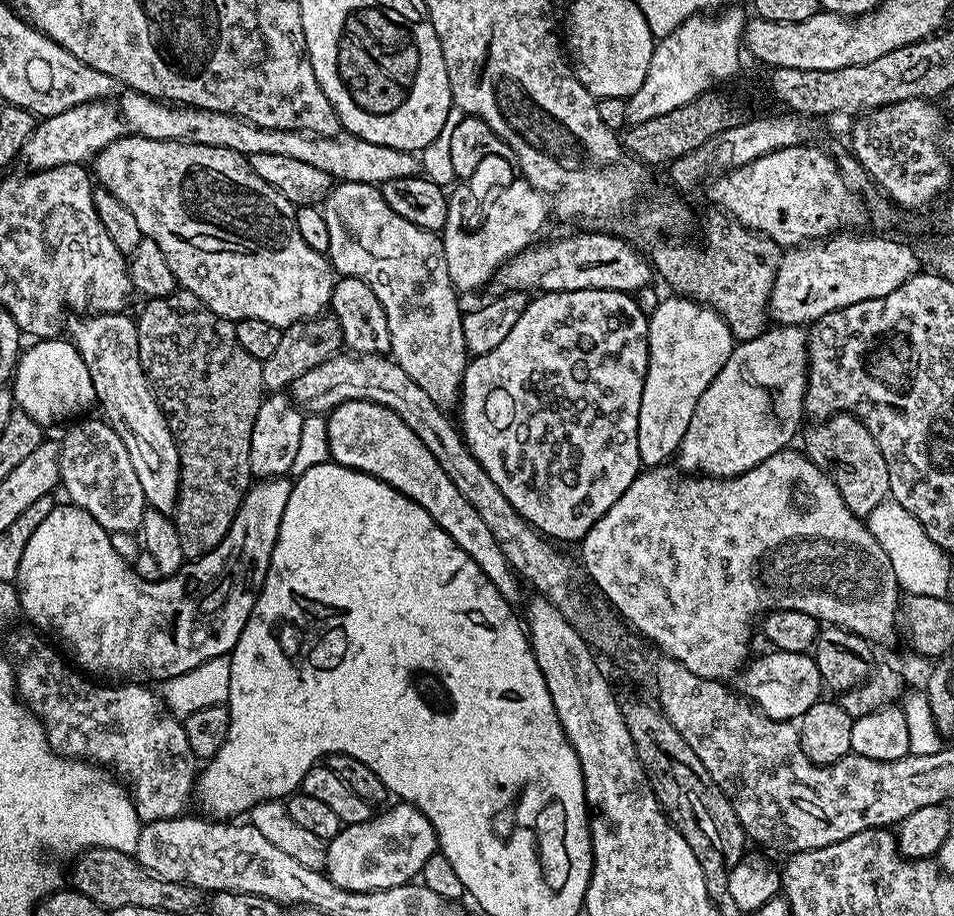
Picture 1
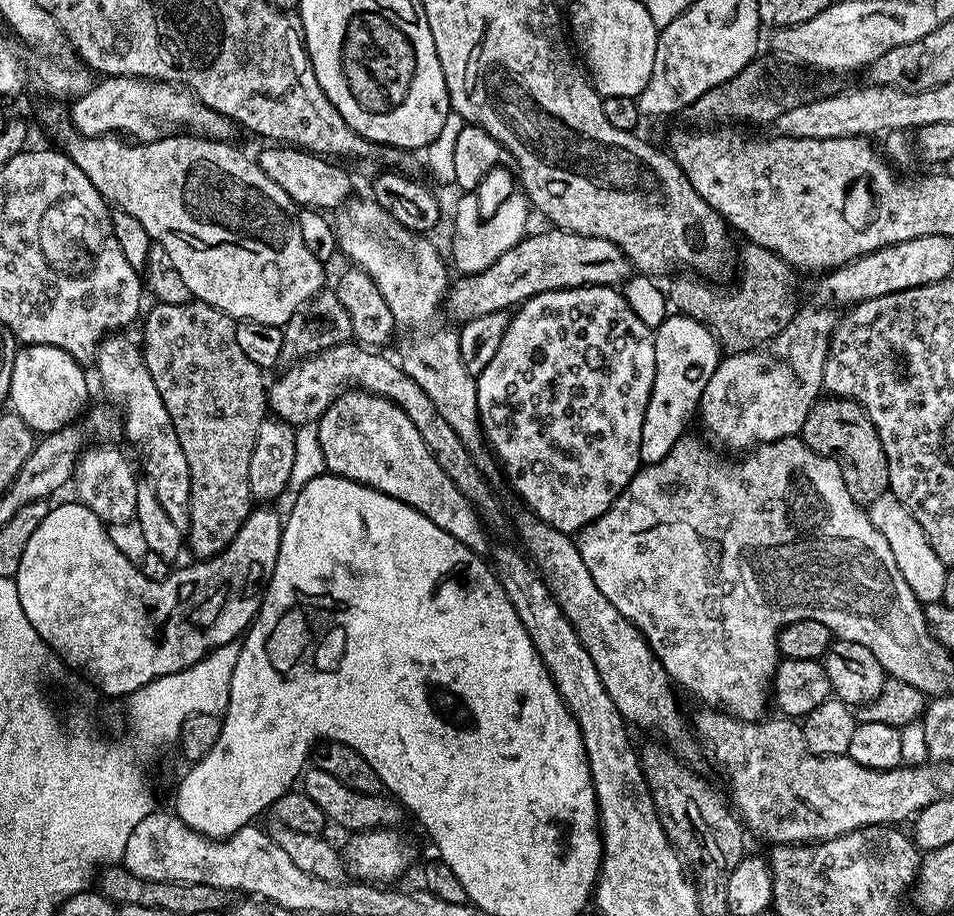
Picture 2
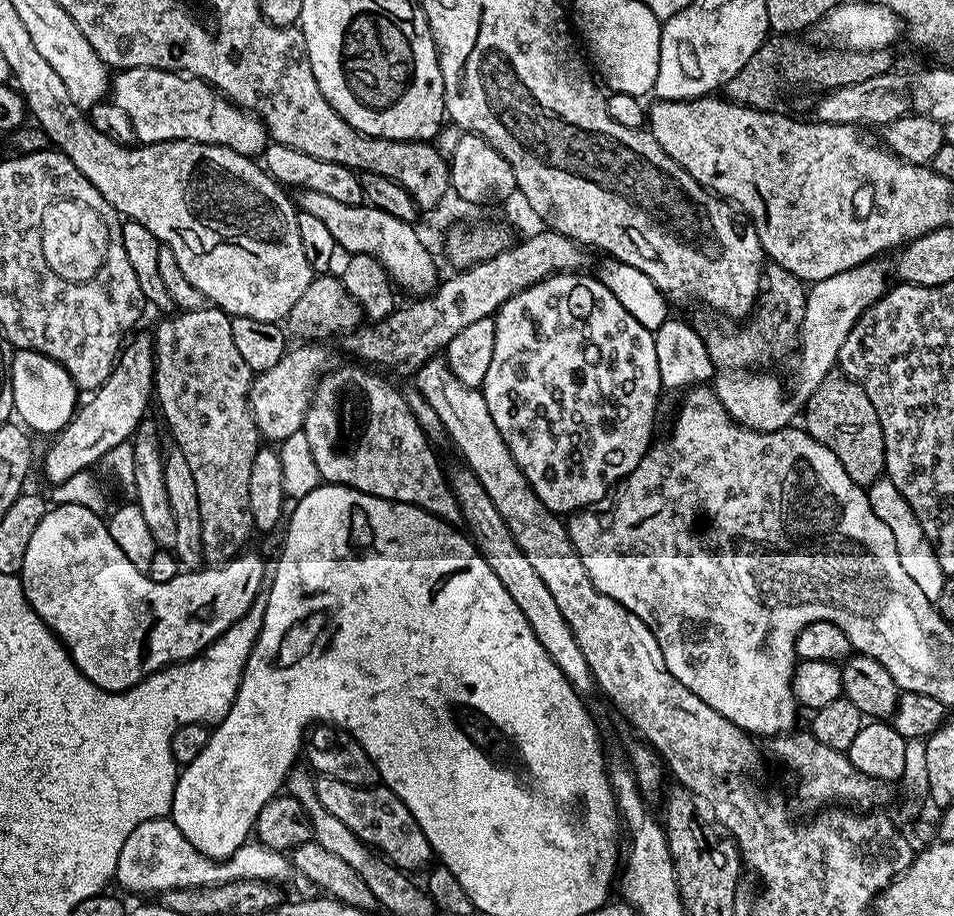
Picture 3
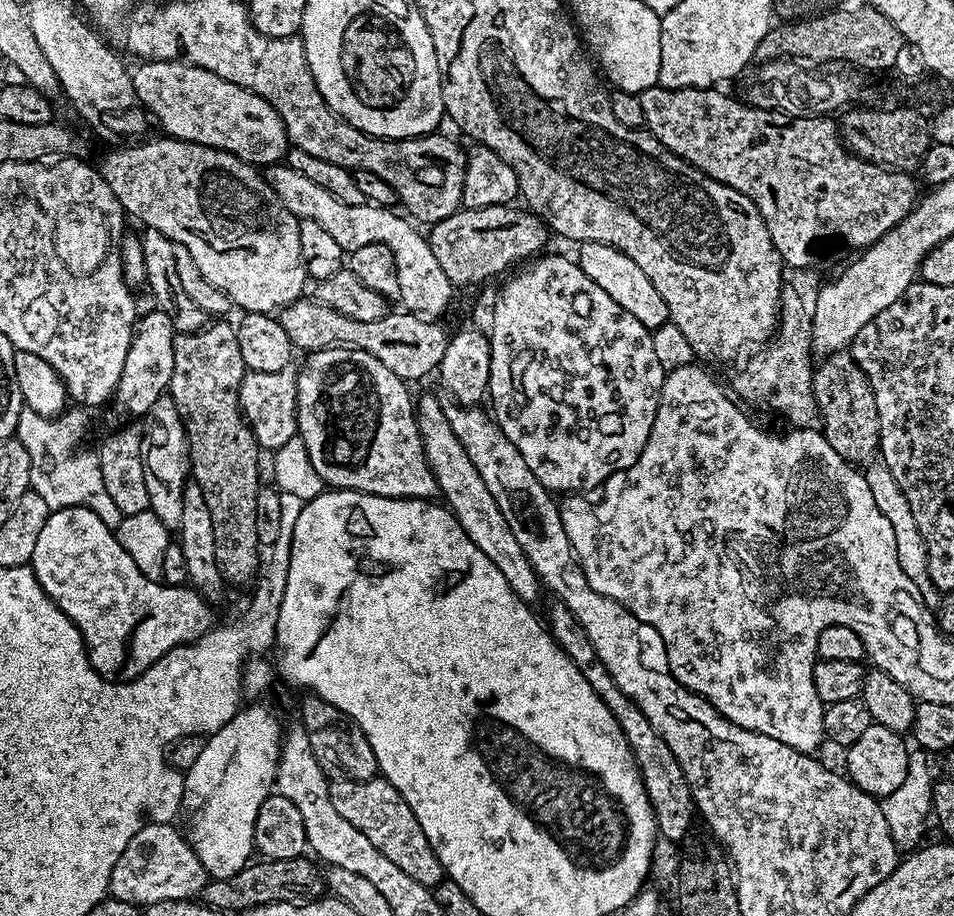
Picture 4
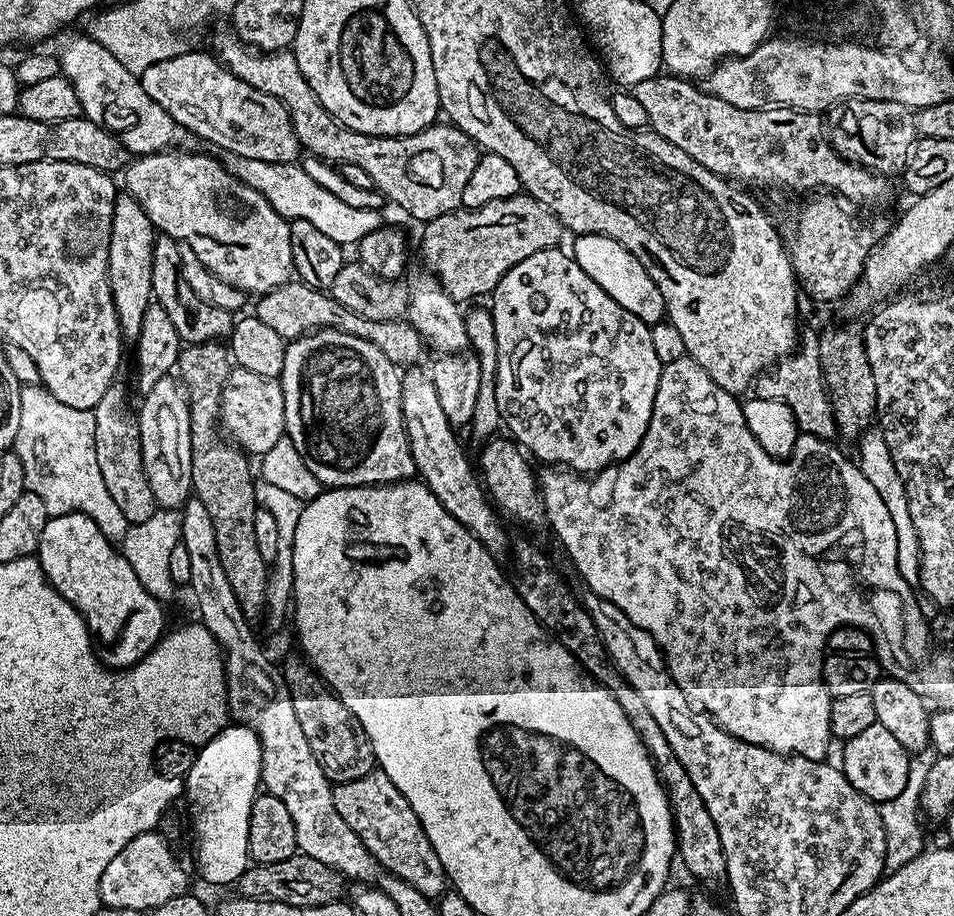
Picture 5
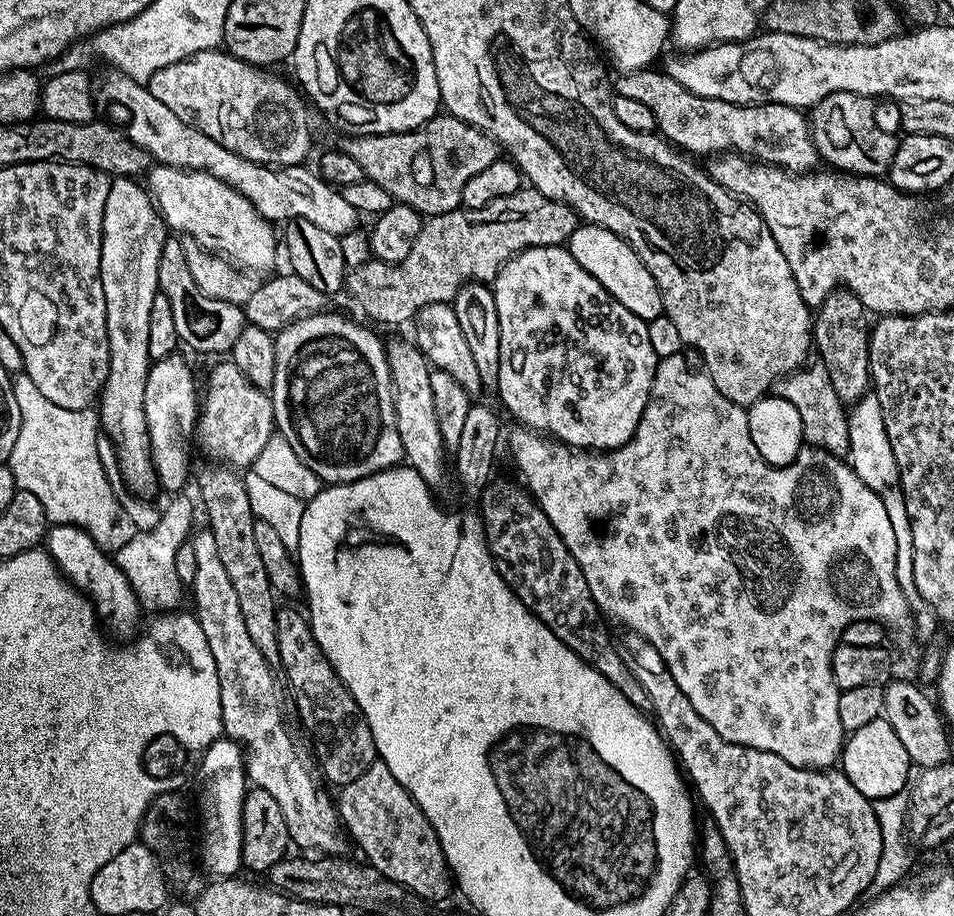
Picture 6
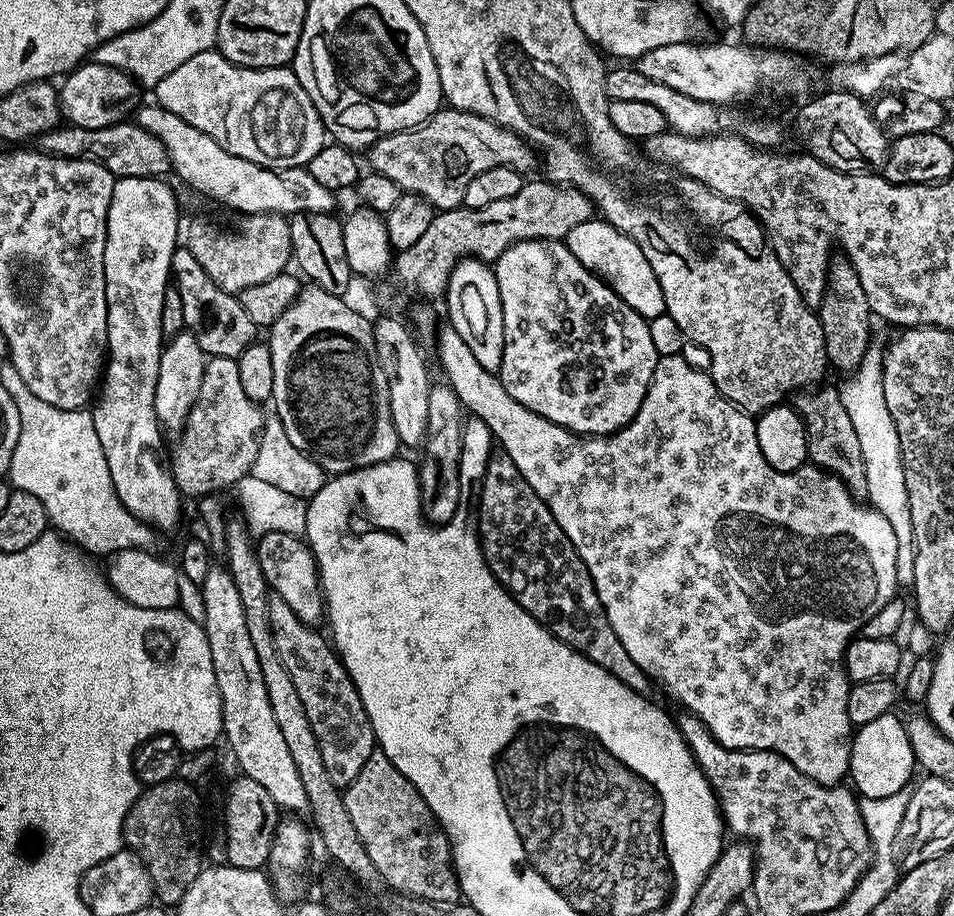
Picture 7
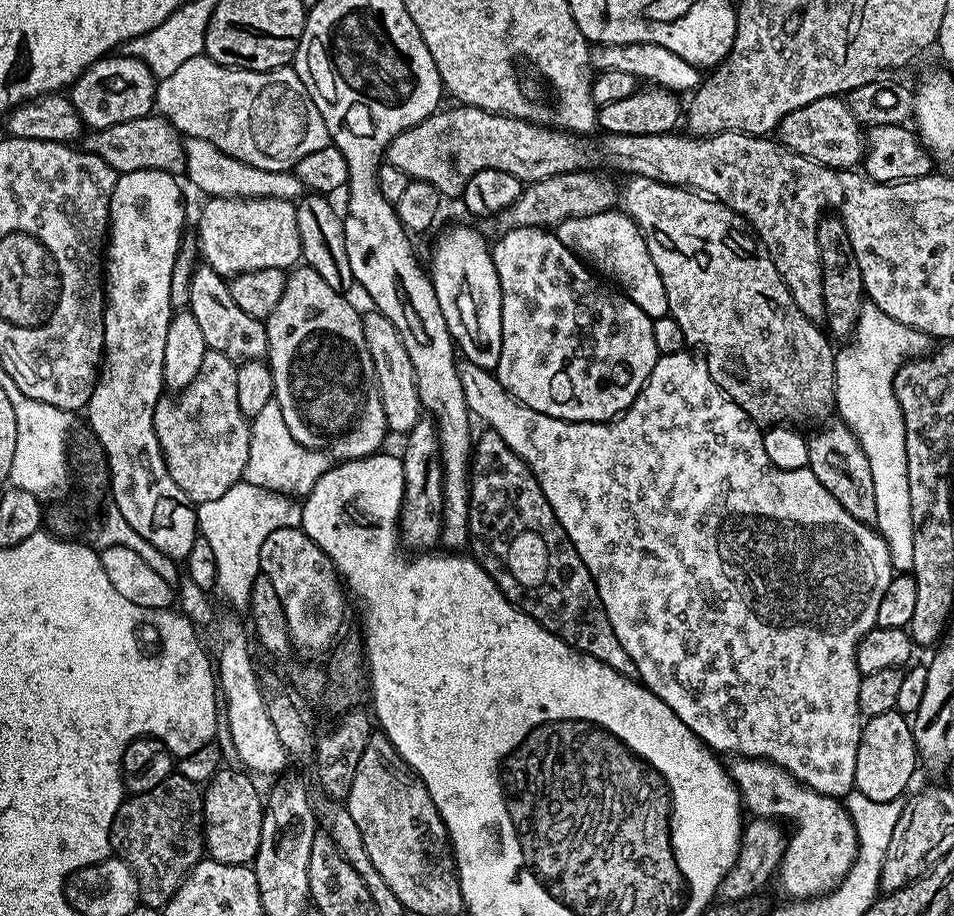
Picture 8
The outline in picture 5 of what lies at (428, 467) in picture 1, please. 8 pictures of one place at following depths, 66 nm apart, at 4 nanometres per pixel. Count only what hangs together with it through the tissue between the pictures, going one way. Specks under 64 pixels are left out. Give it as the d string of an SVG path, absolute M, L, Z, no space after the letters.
M321 328L319 332L309 332L306 336L299 336L297 340L287 341L282 374L278 378L284 399L284 431L287 440L294 442L294 450L302 454L302 462L306 462L310 474L314 474L314 478L318 478L318 482L325 489L367 488L369 484L399 484L402 480L411 480L416 476L414 458L410 454L410 442L402 414L401 375L401 369L392 364L390 358L386 358L386 354L382 354L382 350L374 346L374 342L366 342L366 338L358 338L354 334L342 334L333 328Z

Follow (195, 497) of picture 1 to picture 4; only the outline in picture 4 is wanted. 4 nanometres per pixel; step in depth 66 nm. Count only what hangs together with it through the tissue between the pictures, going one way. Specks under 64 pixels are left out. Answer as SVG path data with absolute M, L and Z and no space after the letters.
M220 318L205 324L197 332L181 332L177 335L174 342L174 370L166 392L172 397L184 423L191 479L201 488L202 495L206 498L206 507L210 509L210 518L214 521L214 558L218 558L220 572L229 585L251 585L262 567L262 546L258 542L262 449L240 410L240 383L246 369L242 362L242 350L238 350L238 334L228 322L227 319Z

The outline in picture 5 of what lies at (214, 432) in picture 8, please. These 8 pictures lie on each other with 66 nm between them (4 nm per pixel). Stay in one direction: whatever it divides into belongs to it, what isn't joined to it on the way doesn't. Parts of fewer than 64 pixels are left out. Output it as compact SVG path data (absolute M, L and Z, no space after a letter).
M233 367L232 373L226 378L220 399L220 426L230 437L231 443L249 457L264 456L266 450L274 447L274 442L286 436L284 399L279 379L262 378L250 370Z

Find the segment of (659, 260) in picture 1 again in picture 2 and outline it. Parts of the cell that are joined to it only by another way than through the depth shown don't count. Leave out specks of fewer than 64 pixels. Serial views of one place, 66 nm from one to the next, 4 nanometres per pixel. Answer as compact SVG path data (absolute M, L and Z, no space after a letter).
M751 242L743 246L745 248L738 252L740 277L732 289L719 288L716 282L709 282L696 274L676 274L666 284L669 309L708 325L716 336L716 343L728 354L767 344L791 322L798 311L796 296L792 293L794 269L781 256L762 246Z

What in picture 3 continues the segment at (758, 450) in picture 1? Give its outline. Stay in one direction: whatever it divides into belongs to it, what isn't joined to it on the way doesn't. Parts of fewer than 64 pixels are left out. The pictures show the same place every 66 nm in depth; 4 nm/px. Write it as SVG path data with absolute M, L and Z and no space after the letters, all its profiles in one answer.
M884 262L859 264L845 272L834 274L834 278L819 280L819 282L807 289L806 310L804 311L798 337L798 353L800 352L800 357L796 360L796 377L792 380L792 396L787 396L784 393L784 388L780 385L779 378L771 376L768 370L748 370L743 374L720 374L715 377L714 391L716 396L722 402L724 409L732 415L732 419L737 420L742 428L752 428L756 432L773 432L774 430L789 427L795 421L792 420L795 416L797 419L798 413L808 403L810 394L814 394L814 390L818 390L818 386L827 376L833 375L834 369L838 364L842 342L846 342L846 338L850 334L850 330L854 330L858 318L867 308L871 308L889 287L889 265L887 268L886 265L880 263Z

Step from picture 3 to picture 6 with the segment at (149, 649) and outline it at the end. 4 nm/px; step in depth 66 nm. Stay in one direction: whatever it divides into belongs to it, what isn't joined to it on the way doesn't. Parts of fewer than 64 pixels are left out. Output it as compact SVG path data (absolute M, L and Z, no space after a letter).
M54 524L46 533L46 551L60 569L61 576L91 600L106 632L108 627L109 637L117 636L120 642L128 642L137 635L142 616L139 600L131 589L126 574L119 569L109 553L97 546L94 538L90 538L84 530L73 524Z

